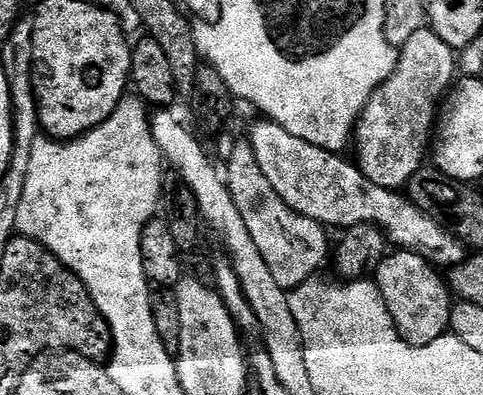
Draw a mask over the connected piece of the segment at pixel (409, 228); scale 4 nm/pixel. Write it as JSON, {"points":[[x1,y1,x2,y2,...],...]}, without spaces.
{"points":[[259,121,253,124,252,131,246,135,246,141,258,160,258,168,262,168,262,176,270,180,270,188,274,188,278,196,282,196,282,200,291,210,319,222,325,228,347,228,358,224,379,226,393,247,414,252,437,268,451,268,464,262,464,243,447,226,438,224,432,214,422,212,422,208,413,204,411,198,403,193,382,188,382,184,374,184,374,180,364,175,355,161,348,159,347,162,339,153,323,150,306,140,298,140,298,136,290,136,290,132,286,132,286,128,282,128,277,122]]}

